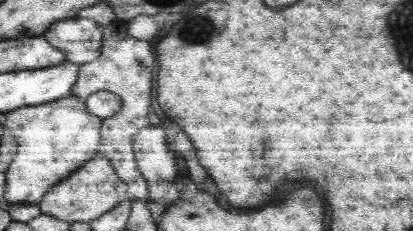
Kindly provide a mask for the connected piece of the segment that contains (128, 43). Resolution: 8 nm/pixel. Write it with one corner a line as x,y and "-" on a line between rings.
113,23
103,26
102,48
100,56
92,62
80,64
78,80
70,90
70,96
85,99
90,94
107,90
117,94
122,99
121,109
114,118
102,119
101,146
99,154
110,159
114,172
118,178
126,183
128,200
144,199
149,201
149,188
146,179
138,170
134,156
134,145
131,138
144,125
148,125
148,112
152,102
152,72
154,72
154,56
150,52
148,41
132,38
126,24

